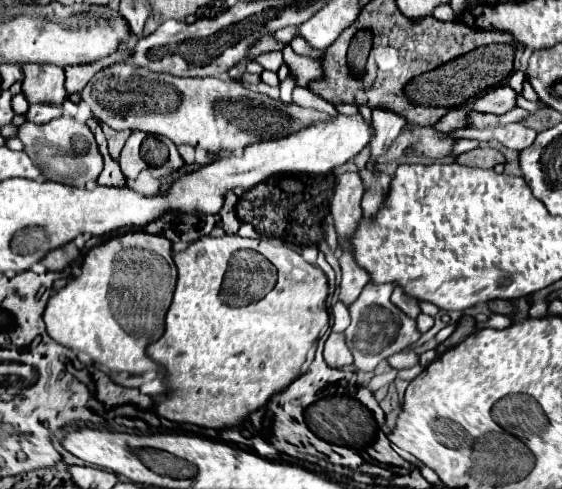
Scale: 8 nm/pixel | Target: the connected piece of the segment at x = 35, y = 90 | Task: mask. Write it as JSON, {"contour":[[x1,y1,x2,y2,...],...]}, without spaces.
{"contour":[[33,64,23,68,23,96,29,104,55,104,63,106,67,96,63,80,65,72,53,64]]}

